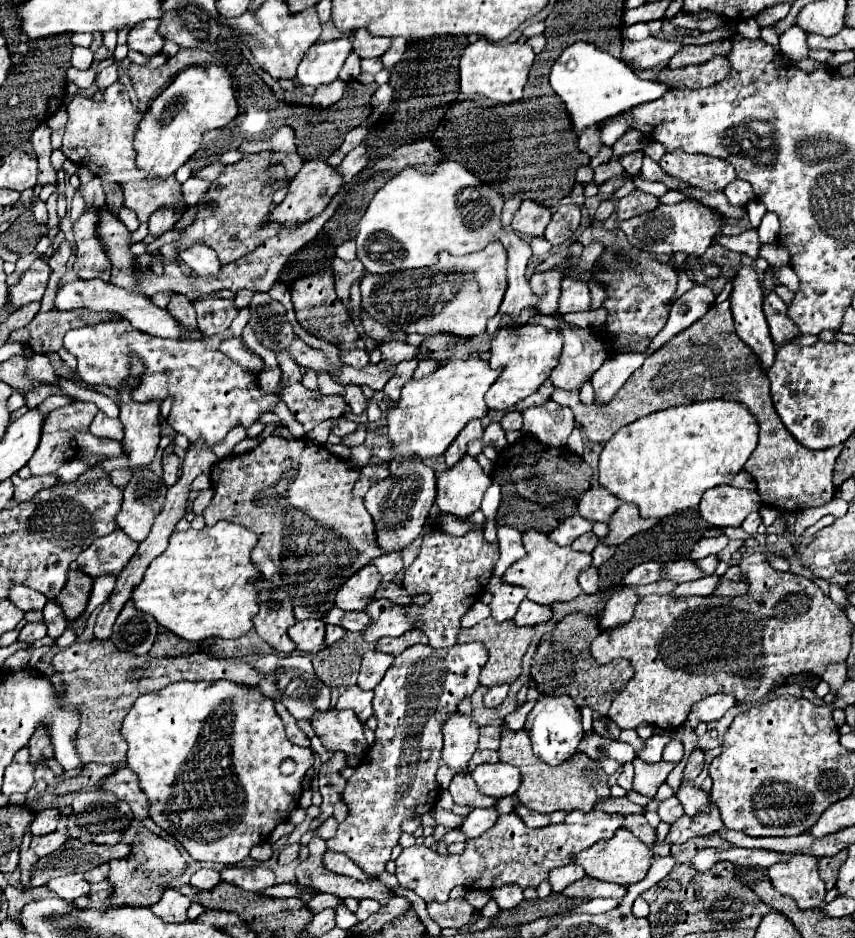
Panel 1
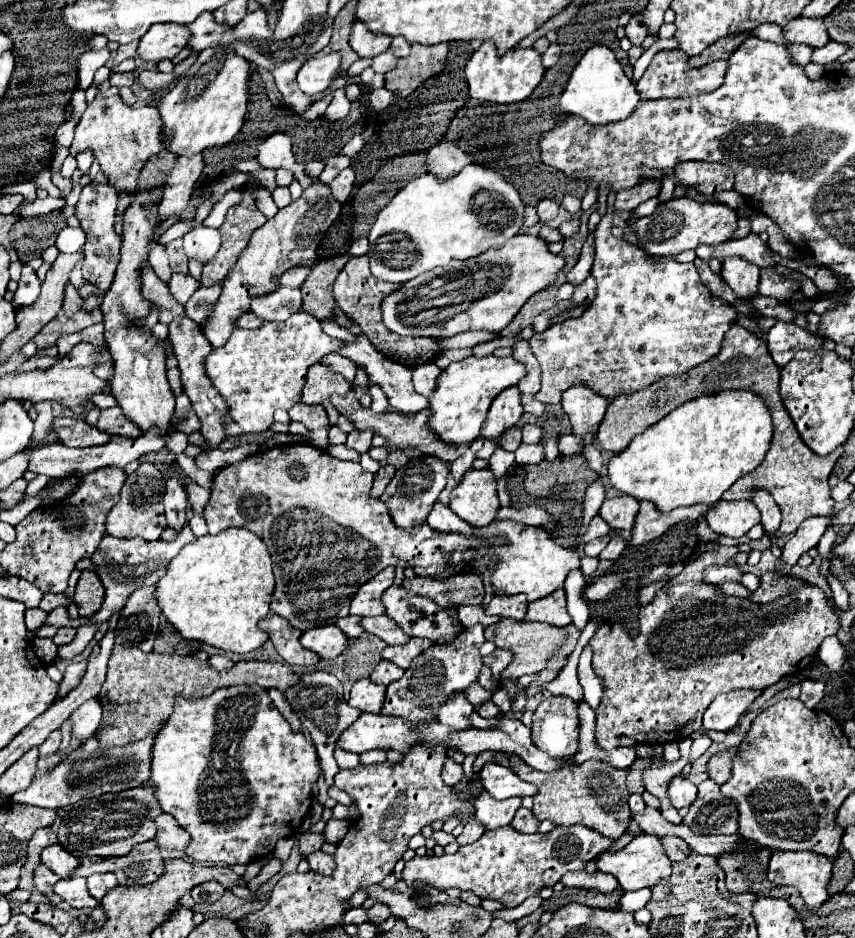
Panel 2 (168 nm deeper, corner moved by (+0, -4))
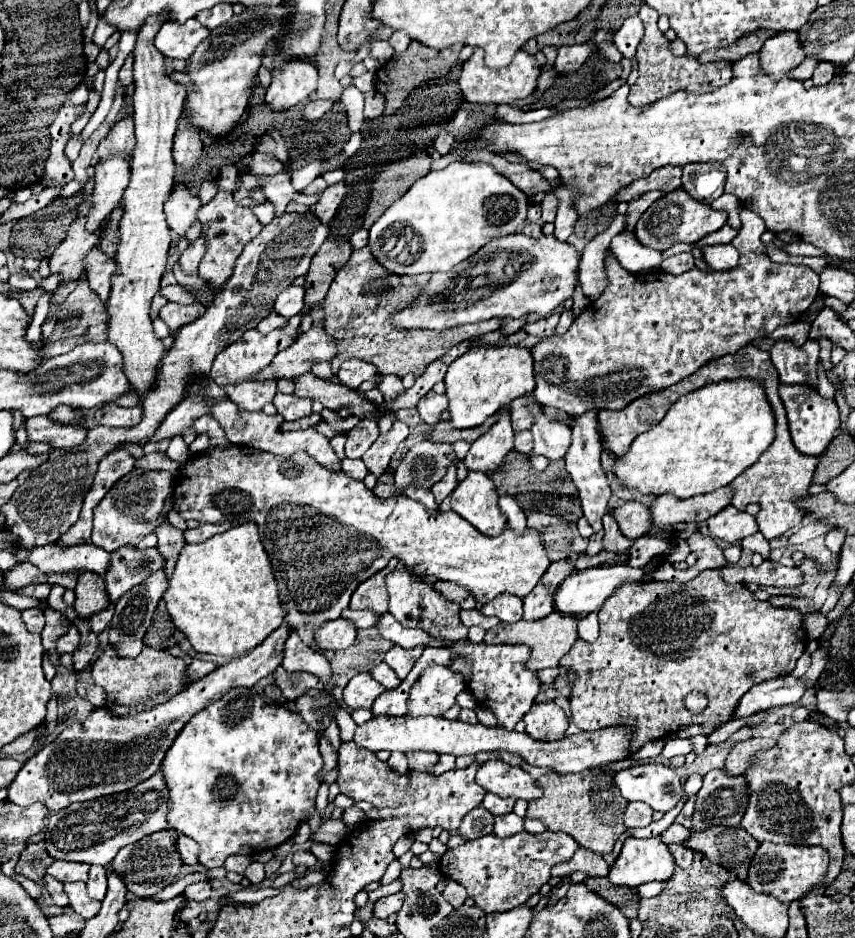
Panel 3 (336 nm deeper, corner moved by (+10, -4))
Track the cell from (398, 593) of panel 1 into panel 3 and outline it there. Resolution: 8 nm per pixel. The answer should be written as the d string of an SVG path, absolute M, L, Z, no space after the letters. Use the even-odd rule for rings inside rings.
M436 581L432 587L434 587L444 599L454 601L454 603L460 603L460 607L470 607L470 609L476 607L474 597L472 597L464 587L458 587L458 585L448 583L448 581ZM470 601L472 601L472 605L470 605Z

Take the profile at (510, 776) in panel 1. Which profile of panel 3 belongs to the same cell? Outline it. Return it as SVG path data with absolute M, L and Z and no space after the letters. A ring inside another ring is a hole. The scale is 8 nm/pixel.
M502 761L482 763L476 773L476 783L498 797L532 801L542 795L542 789L536 787L534 779L528 773L524 773L520 767L512 767Z

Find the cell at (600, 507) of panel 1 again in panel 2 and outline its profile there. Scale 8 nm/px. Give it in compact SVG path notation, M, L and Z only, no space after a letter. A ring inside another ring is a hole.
M628 495L606 499L600 507L600 517L610 523L612 529L632 529L632 523L636 519L636 509L640 509L640 501L632 499Z

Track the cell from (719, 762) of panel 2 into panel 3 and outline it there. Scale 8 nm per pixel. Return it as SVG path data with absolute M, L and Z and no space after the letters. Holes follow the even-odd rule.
M746 739L736 743L736 747L732 747L732 751L726 757L724 763L724 771L726 775L740 775L744 773L746 765L750 765L750 759L754 757L756 751L772 747L776 743L776 739Z

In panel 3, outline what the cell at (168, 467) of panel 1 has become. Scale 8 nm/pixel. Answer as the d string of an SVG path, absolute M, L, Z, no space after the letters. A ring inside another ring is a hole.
M162 517L162 523L156 527L156 537L158 537L158 551L162 551L162 555L166 555L166 575L174 569L176 563L176 555L178 551L184 547L184 539L182 539L182 531L176 529L174 525L170 525L166 521L166 517Z

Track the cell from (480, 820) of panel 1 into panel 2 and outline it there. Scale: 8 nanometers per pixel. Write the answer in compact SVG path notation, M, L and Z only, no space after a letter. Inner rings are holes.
M486 791L480 793L476 801L476 819L486 825L486 829L498 829L504 825L510 825L516 809L522 805L518 797L510 797L504 801L492 799Z

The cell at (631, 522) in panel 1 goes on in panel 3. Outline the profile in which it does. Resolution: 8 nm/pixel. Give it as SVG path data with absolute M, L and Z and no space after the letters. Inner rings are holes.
M720 487L712 493L684 501L674 499L672 495L660 495L650 503L648 511L652 517L652 529L664 529L676 523L702 523L726 505L730 505L730 487Z

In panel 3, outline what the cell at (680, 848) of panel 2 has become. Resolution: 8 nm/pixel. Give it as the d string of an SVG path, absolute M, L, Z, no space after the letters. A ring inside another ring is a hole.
M668 845L668 849L670 849L670 853L672 853L672 857L674 857L674 861L676 861L678 867L690 867L694 851L690 851L684 845Z

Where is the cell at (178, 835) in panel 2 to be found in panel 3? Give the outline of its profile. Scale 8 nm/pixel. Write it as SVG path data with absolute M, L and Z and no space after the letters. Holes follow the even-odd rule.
M178 833L178 837L176 837L176 851L178 851L178 855L182 857L182 861L186 865L198 865L198 845L190 837Z

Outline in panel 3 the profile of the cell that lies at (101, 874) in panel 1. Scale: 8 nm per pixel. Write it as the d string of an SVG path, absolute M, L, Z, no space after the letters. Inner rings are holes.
M100 865L90 867L86 887L88 887L88 895L92 899L98 899L98 901L104 899L104 895L106 895L106 871L104 871L104 867L100 867Z

